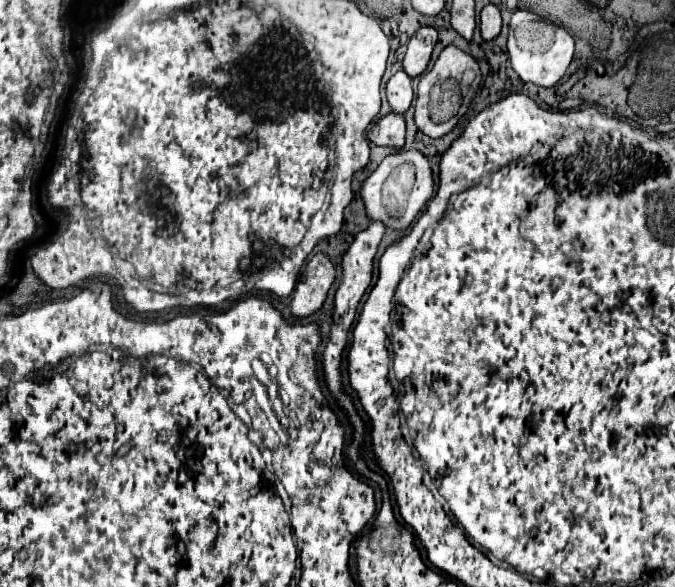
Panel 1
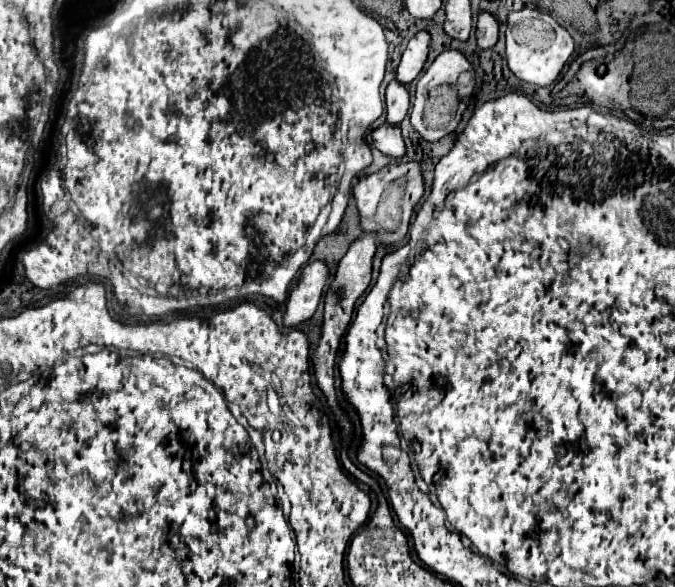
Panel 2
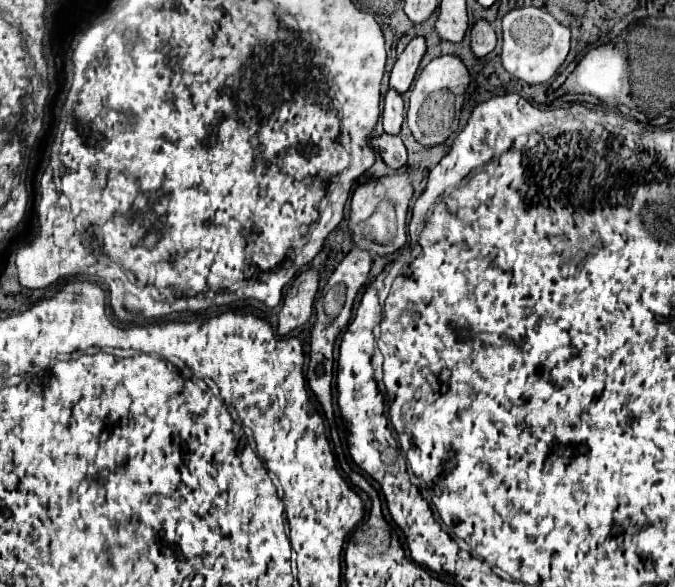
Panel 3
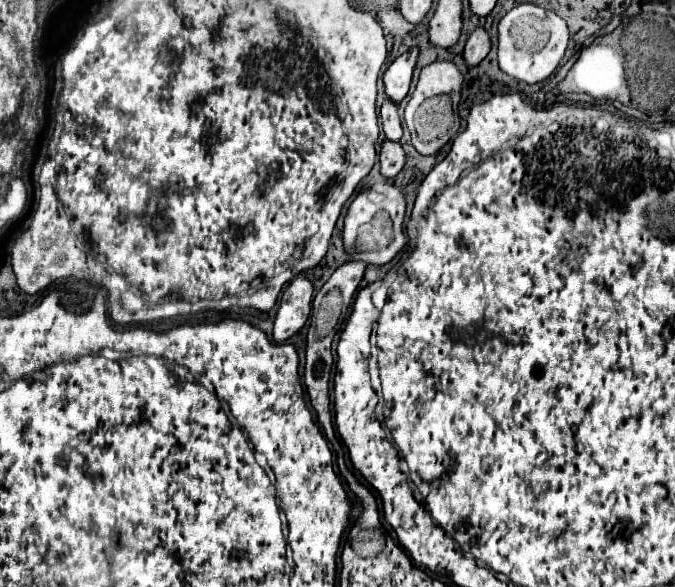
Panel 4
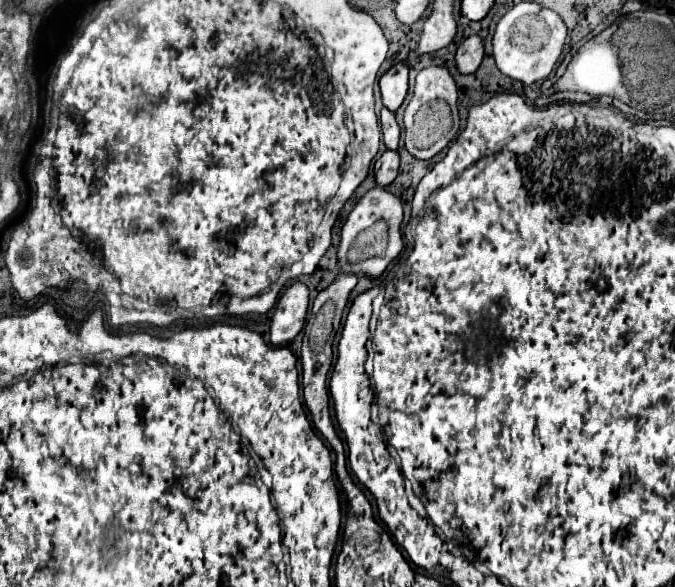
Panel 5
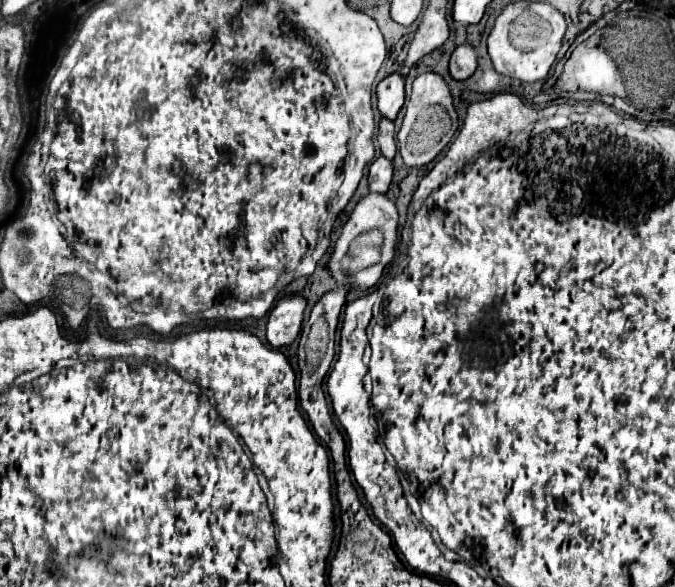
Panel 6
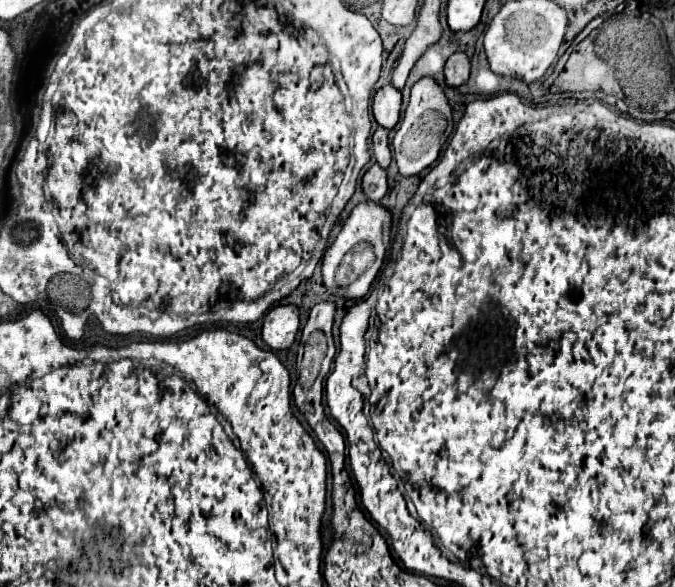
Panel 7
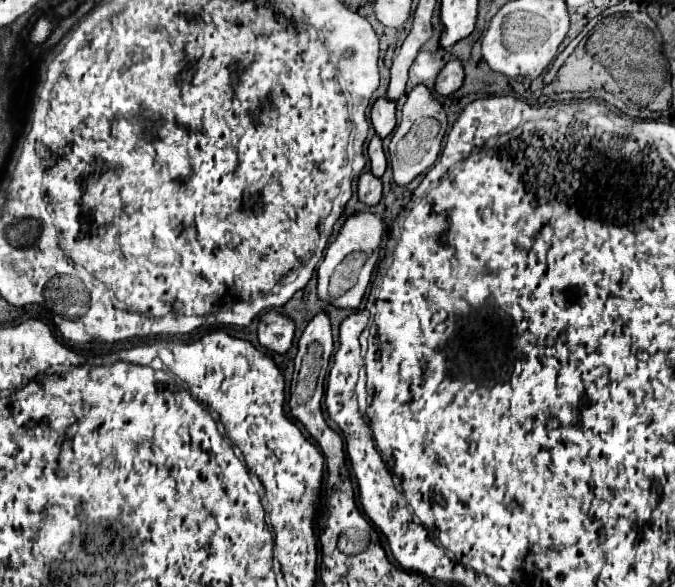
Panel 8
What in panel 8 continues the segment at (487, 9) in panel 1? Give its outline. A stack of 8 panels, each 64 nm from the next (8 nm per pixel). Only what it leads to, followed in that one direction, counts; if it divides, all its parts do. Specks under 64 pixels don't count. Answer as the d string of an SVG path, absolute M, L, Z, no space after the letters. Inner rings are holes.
M450 60L438 74L436 84L434 84L434 92L440 96L450 96L454 94L464 82L464 68L458 60Z

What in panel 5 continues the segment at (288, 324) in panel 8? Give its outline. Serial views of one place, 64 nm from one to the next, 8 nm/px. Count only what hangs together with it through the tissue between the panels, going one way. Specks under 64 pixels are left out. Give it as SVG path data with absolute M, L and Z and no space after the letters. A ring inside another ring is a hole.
M294 282L278 300L270 320L270 342L274 346L292 342L304 328L308 310L308 288L302 282Z

